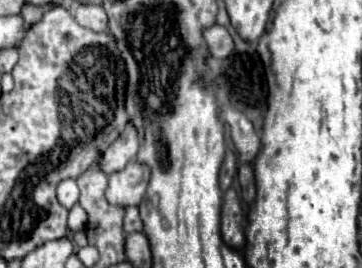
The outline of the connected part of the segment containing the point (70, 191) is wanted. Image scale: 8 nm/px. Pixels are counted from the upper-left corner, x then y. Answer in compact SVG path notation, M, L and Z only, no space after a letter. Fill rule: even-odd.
M67 178L63 180L59 186L57 186L57 200L69 210L77 200L79 200L79 188L77 188L77 182L73 178Z

